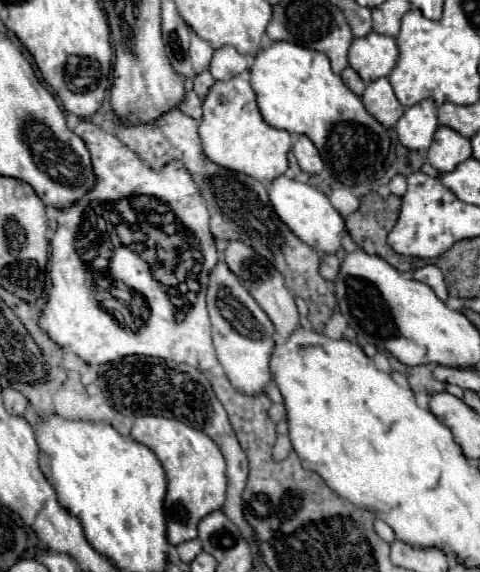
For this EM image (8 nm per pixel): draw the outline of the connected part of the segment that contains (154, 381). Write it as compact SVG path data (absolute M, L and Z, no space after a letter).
M129 355L119 359L117 363L113 361L113 363L99 365L97 385L101 387L109 405L127 417L139 417L149 413L149 415L159 415L167 419L169 417L179 419L185 425L197 427L199 431L207 433L217 443L227 463L227 501L225 501L223 513L237 525L237 529L241 531L241 537L253 543L255 531L243 515L243 499L241 499L245 483L247 483L247 475L249 475L249 461L235 437L227 411L215 397L205 373L187 363L175 363L175 361L165 361L159 357L145 357L145 355Z

